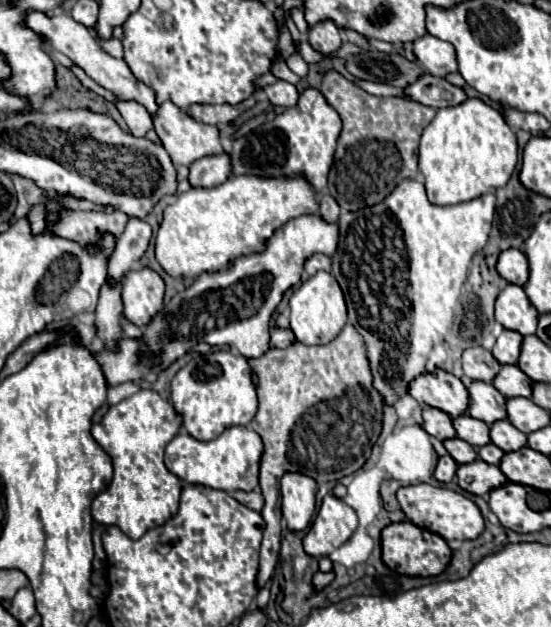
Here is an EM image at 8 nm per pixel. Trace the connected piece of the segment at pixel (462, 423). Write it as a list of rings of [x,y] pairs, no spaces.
[[[469,414],[453,418],[453,428],[455,428],[455,432],[457,432],[457,436],[461,440],[469,442],[475,448],[481,448],[483,444],[491,442],[491,438],[489,438],[489,426],[483,424],[483,420],[475,420]]]

